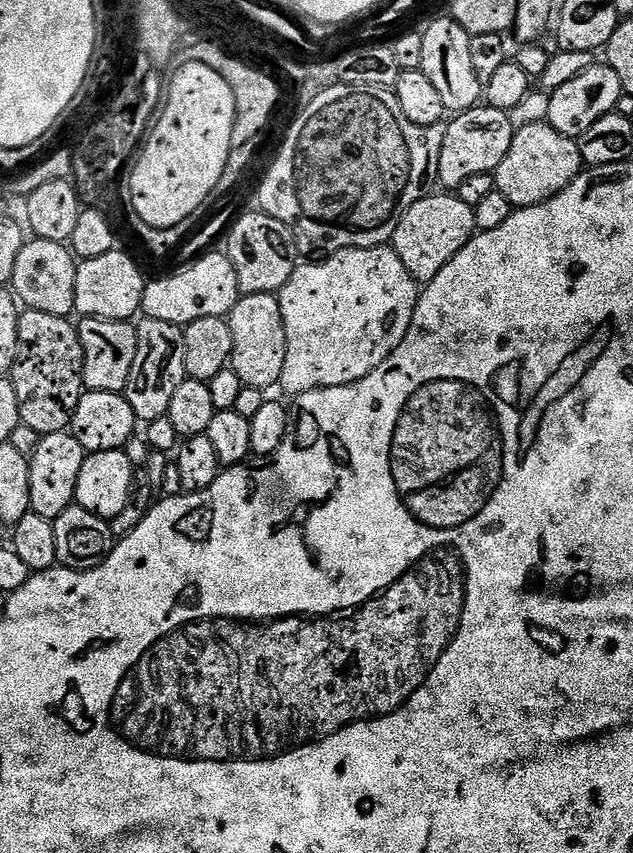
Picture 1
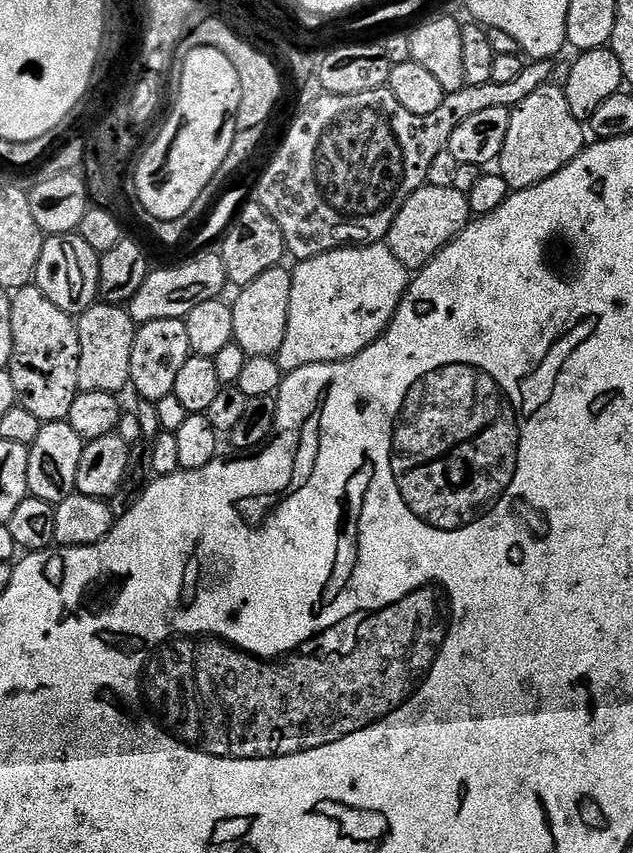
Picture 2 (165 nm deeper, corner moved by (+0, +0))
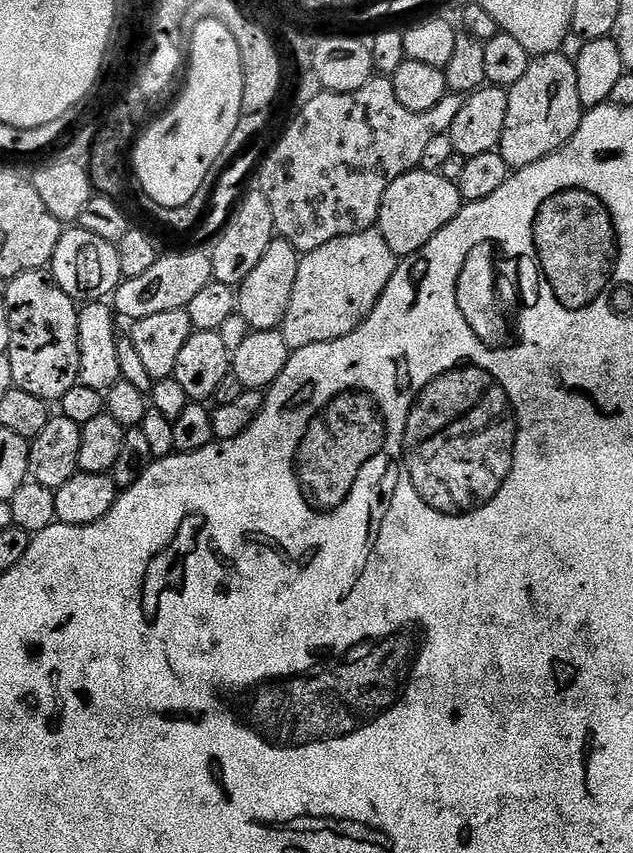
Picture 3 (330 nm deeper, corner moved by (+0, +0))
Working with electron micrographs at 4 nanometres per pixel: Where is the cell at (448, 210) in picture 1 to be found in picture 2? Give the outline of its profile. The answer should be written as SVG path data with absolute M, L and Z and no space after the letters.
M429 182L410 194L410 198L400 205L398 218L394 218L390 226L386 237L387 246L406 269L419 270L427 266L473 219L467 195L444 184Z

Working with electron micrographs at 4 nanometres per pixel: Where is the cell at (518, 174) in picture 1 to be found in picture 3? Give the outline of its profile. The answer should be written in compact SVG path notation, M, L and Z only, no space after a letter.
M551 52L545 56L533 59L526 70L526 78L507 89L508 105L506 106L506 130L502 130L500 147L498 149L502 158L506 158L509 169L525 168L554 154L578 130L585 114L585 107L578 98L578 74L575 63L561 56L559 52Z

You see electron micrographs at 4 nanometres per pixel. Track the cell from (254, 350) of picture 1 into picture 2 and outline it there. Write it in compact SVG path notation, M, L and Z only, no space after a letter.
M281 266L274 270L266 270L250 286L239 289L235 293L236 300L231 301L234 314L234 330L232 339L248 357L275 357L282 350L282 342L286 342L286 322L290 314L290 290L292 289L292 273Z

